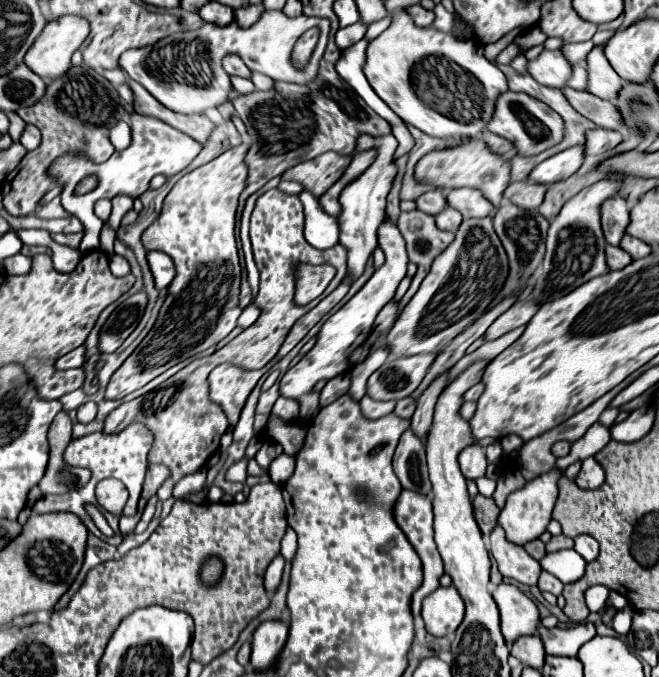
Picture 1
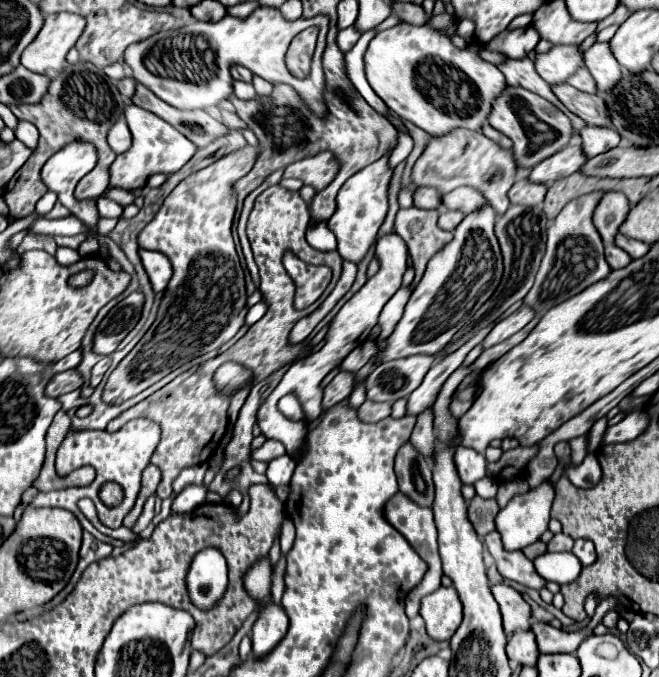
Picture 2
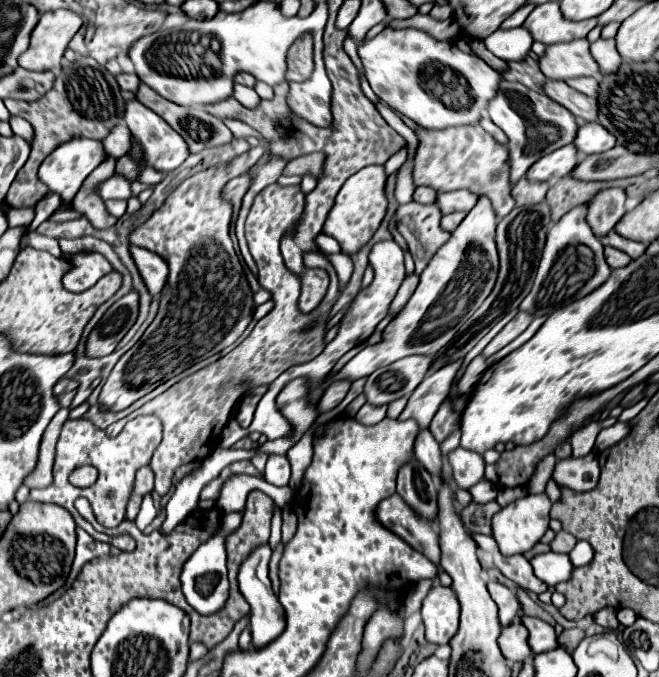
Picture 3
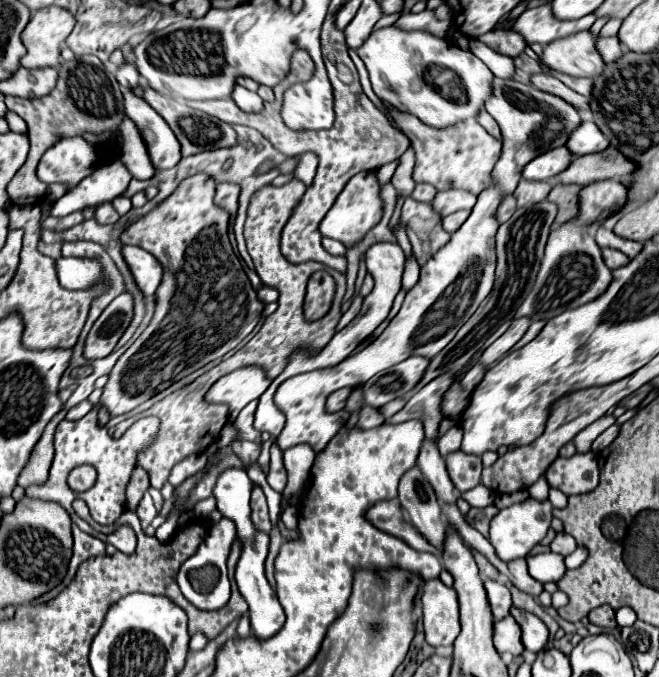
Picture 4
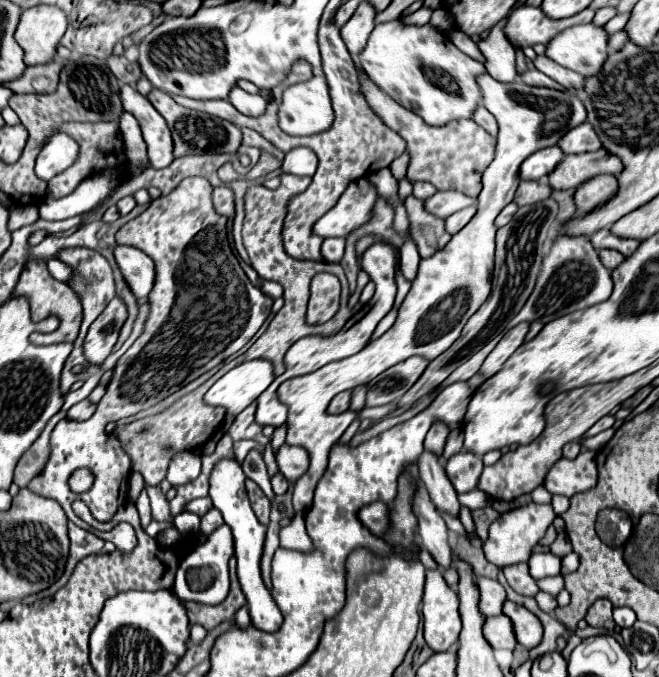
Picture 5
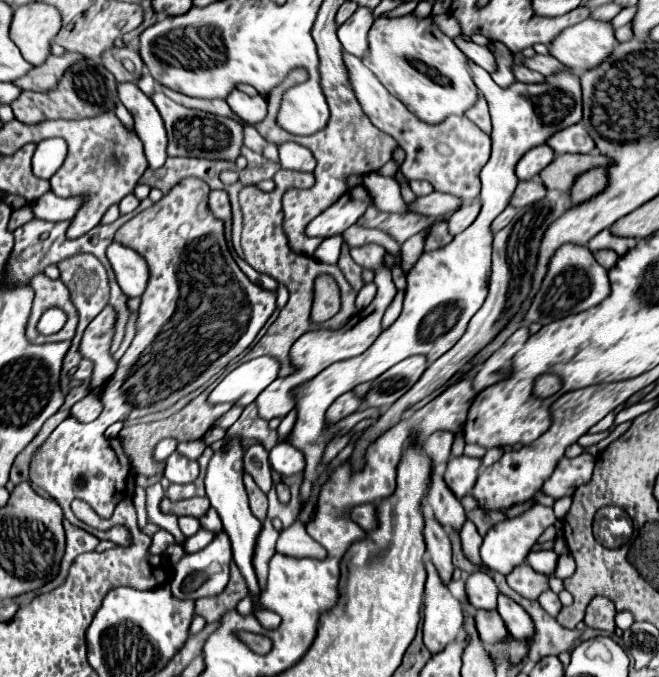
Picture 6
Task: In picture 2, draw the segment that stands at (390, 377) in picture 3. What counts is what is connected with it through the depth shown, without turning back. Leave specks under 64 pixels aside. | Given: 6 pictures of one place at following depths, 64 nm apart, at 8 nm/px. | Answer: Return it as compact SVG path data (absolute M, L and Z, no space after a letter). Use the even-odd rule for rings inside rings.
M408 356L384 362L366 378L366 396L372 402L396 402L410 396L430 370L434 356Z

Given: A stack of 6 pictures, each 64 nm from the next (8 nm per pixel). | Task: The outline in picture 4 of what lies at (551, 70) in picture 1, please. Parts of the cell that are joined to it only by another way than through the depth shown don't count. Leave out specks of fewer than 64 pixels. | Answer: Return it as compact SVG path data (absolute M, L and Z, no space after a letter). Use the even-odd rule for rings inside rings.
M590 30L564 36L560 40L550 42L544 48L544 54L540 60L550 68L570 76L596 78L604 70L602 56L596 48L596 40L598 38Z

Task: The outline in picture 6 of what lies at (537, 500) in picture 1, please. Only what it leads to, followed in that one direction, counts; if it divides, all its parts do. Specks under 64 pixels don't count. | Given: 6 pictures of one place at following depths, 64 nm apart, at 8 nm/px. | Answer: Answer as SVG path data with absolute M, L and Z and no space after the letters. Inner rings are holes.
M536 504L532 506L530 510L526 510L524 514L516 516L516 518L508 518L500 524L496 524L494 528L488 530L488 534L484 536L484 542L482 542L482 548L480 548L480 556L482 556L482 562L494 570L494 572L500 572L504 576L508 576L520 562L526 560L530 548L536 544L538 536L552 524L556 524L556 516L554 516L554 510L552 508L546 508L542 504Z

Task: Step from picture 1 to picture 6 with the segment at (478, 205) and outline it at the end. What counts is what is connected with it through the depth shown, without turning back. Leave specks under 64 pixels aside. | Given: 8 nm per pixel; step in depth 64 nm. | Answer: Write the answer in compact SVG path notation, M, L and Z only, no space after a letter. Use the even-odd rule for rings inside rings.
M432 192L432 194L420 196L412 204L408 204L408 212L418 212L418 214L426 214L426 216L448 216L460 204L462 204L462 200L452 194Z

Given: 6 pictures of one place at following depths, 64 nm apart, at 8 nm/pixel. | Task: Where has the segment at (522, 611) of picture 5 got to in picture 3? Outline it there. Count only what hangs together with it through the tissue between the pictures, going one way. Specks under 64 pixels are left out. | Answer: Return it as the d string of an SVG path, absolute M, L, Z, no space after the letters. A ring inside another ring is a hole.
M520 614L520 622L528 628L528 646L534 654L558 648L558 636L550 624L526 614Z

